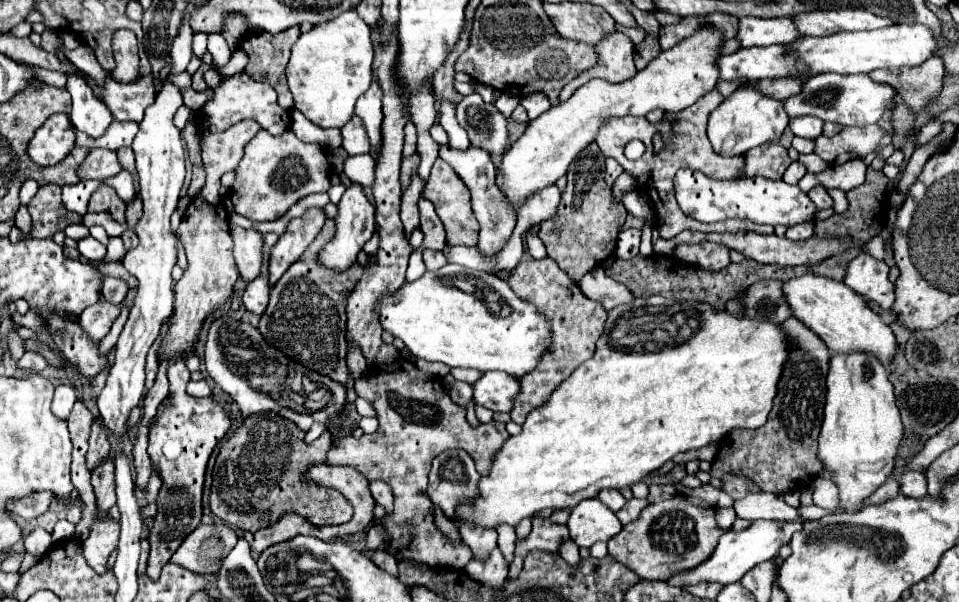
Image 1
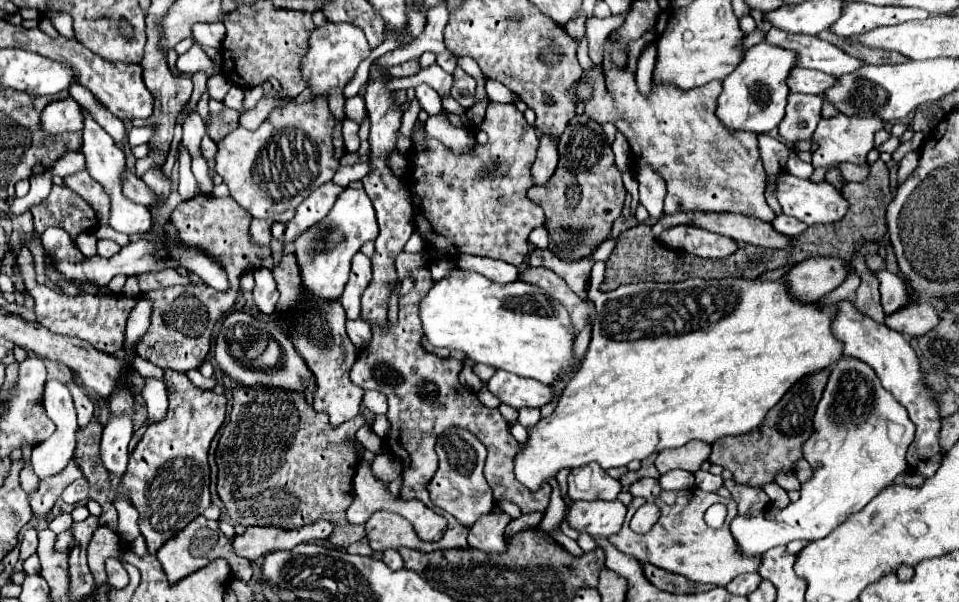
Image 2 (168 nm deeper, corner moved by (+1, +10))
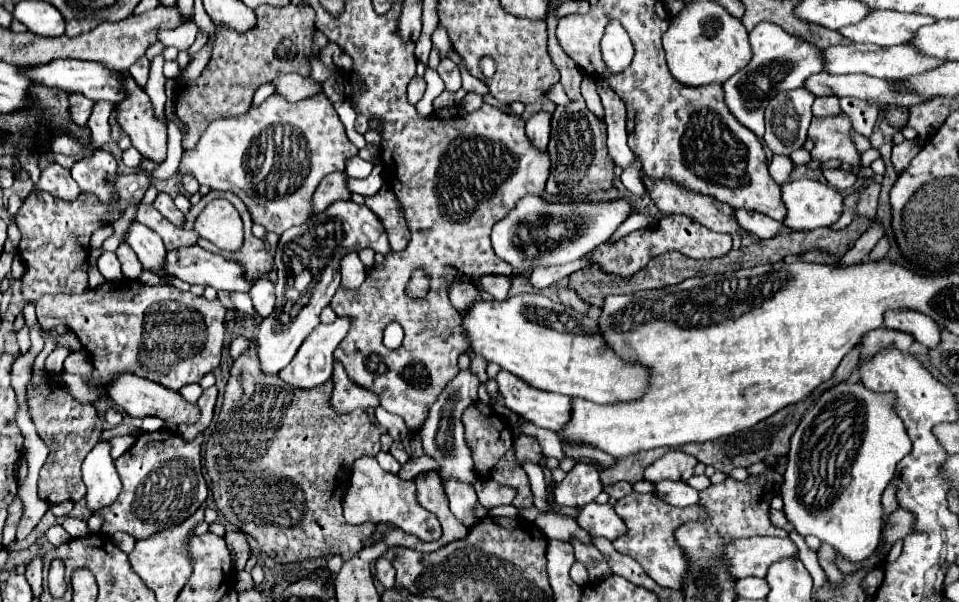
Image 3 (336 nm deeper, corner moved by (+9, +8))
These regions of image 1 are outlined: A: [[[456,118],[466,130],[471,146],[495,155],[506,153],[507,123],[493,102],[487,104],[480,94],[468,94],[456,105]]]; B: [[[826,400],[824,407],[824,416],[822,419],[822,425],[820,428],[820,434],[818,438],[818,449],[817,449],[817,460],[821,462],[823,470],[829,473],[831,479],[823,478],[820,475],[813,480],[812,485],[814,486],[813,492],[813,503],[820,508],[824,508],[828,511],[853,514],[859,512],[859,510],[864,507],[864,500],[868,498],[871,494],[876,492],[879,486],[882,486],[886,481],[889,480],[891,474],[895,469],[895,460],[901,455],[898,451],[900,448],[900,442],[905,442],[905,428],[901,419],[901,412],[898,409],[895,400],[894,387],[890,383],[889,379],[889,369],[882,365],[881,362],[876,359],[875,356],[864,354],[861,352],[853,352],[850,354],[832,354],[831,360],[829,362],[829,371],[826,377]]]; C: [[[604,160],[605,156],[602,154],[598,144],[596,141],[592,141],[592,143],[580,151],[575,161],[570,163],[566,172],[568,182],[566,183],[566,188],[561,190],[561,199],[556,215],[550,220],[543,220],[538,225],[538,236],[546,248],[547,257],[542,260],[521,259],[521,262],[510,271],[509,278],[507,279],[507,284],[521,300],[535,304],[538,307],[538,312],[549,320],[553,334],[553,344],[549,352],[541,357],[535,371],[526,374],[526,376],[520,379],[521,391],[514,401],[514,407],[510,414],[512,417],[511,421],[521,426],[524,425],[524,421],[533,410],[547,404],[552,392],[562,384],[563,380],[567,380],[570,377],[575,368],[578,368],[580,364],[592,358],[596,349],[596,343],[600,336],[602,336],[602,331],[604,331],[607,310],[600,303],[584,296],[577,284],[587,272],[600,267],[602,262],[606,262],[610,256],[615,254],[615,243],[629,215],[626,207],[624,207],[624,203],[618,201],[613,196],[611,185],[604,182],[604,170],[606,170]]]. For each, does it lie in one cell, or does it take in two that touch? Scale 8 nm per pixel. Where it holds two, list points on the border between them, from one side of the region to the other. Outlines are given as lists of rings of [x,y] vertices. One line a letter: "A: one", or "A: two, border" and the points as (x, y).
A: one
B: two, border (831, 479), (838, 491), (837, 511)
C: two, border (547, 257), (551, 257), (576, 282)

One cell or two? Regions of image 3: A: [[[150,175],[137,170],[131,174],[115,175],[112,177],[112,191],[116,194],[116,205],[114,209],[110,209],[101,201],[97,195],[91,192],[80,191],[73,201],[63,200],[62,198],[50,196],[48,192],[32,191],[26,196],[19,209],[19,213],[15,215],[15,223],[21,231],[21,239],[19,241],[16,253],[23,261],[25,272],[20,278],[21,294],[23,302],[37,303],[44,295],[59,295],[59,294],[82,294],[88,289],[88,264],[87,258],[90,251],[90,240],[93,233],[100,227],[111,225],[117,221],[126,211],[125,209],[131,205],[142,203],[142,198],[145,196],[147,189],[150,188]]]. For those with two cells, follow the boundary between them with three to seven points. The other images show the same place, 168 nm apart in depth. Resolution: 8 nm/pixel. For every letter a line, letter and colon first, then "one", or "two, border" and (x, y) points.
A: one

